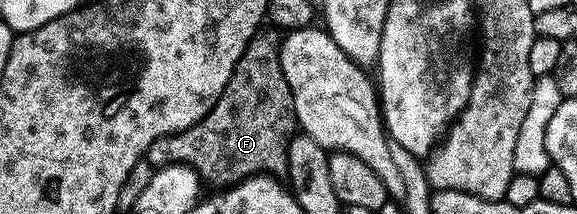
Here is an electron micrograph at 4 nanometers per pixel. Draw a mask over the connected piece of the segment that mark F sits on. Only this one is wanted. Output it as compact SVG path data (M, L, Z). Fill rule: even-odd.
M259 31L251 39L251 43L247 47L245 54L239 59L239 63L235 67L235 71L231 75L231 79L227 83L227 87L223 91L223 95L215 103L215 107L208 113L203 120L199 123L195 123L192 127L192 136L202 137L205 141L181 141L185 139L174 139L173 137L160 137L155 139L155 143L151 143L151 147L145 152L144 160L149 161L154 167L160 167L163 165L192 165L193 169L201 177L202 182L206 186L217 185L213 187L228 187L230 185L236 185L239 181L244 181L247 177L260 174L261 169L265 164L277 165L286 160L285 152L289 146L290 137L295 133L295 118L293 115L293 100L291 99L291 91L287 87L287 79L283 79L283 71L281 70L281 64L277 58L277 50L279 48L278 38L272 37L271 34L265 33L266 31Z

